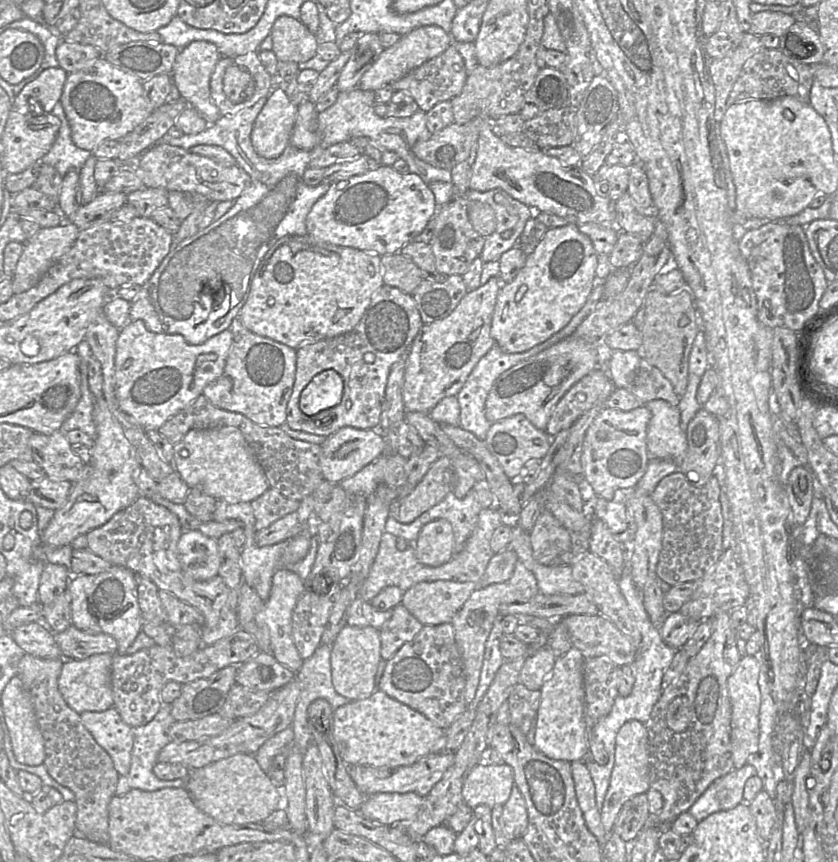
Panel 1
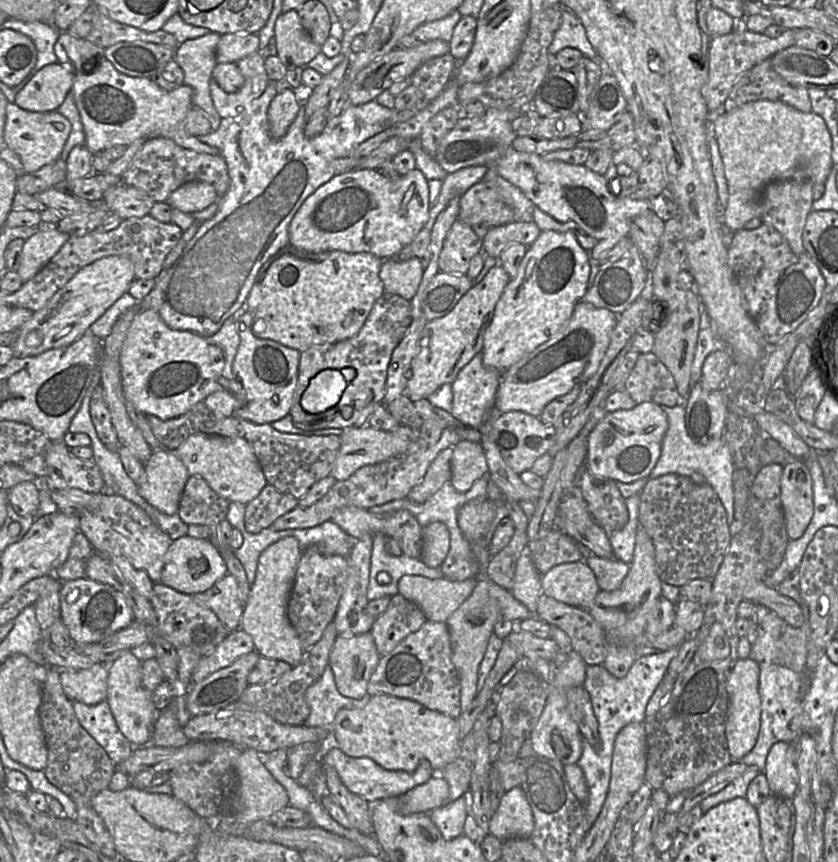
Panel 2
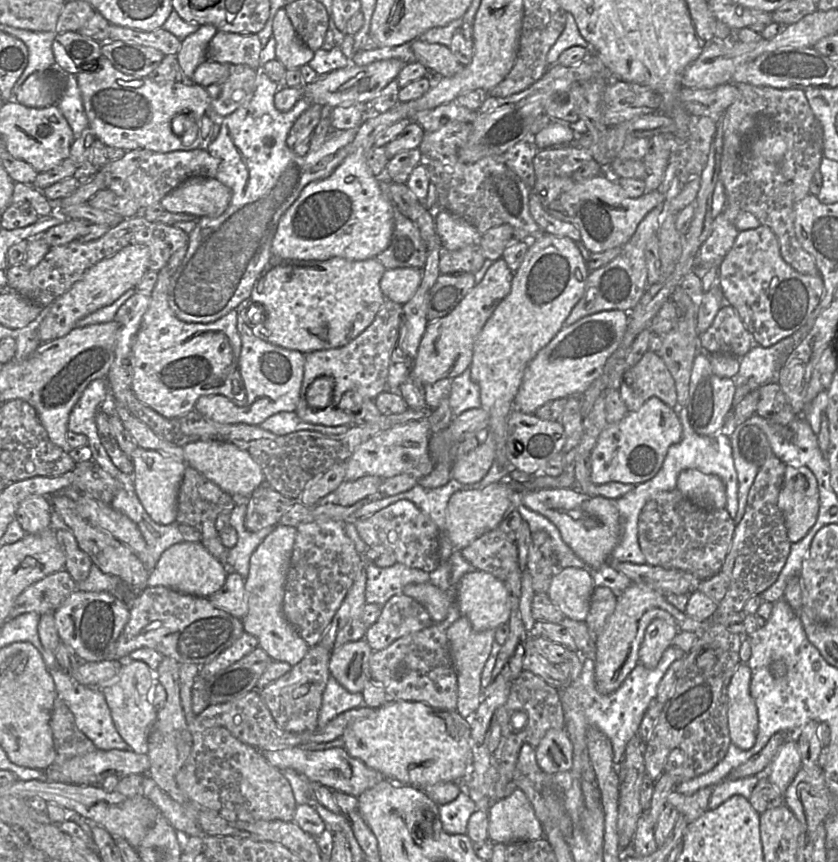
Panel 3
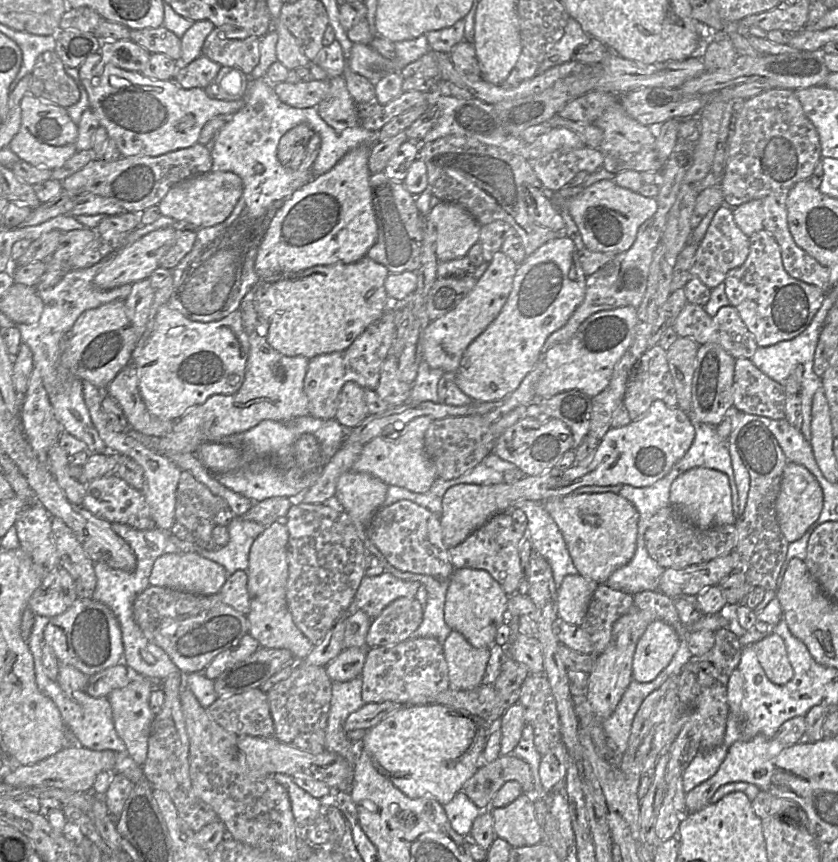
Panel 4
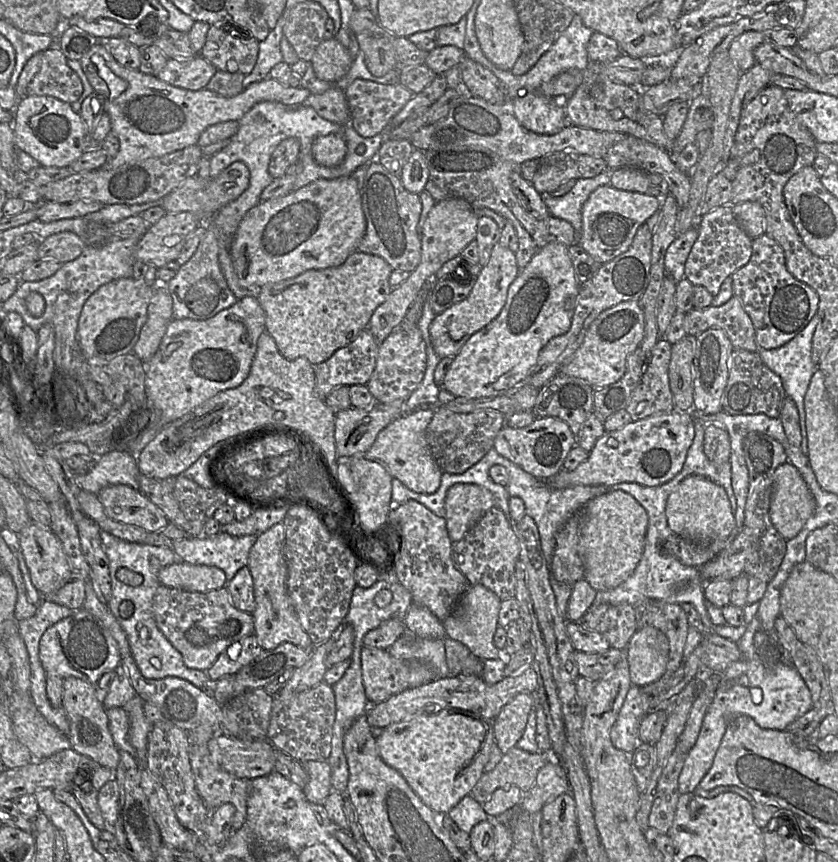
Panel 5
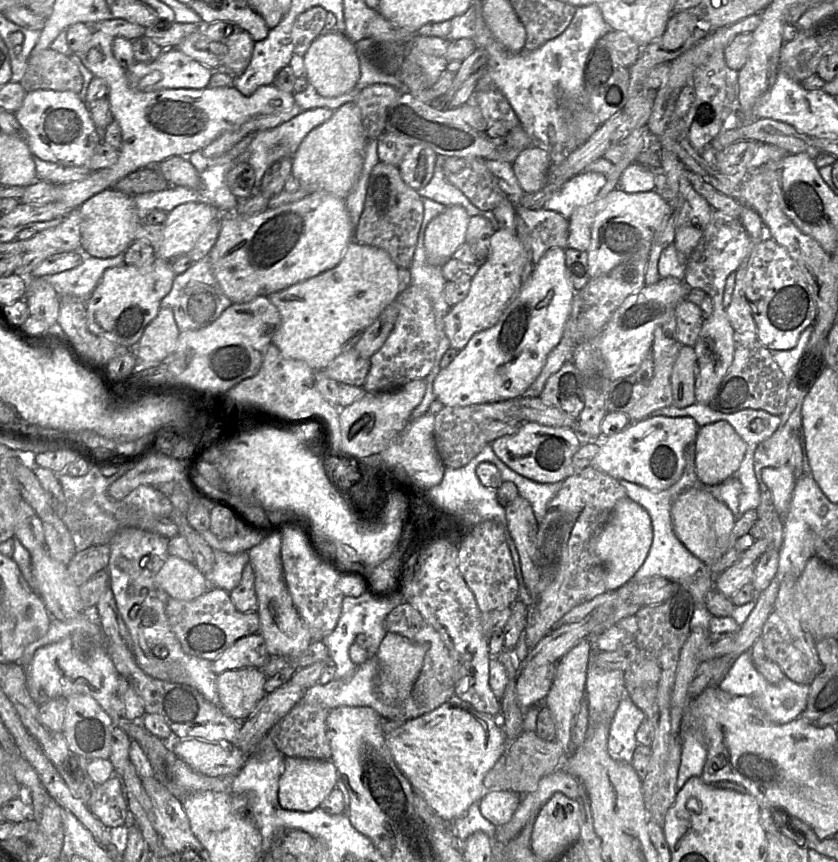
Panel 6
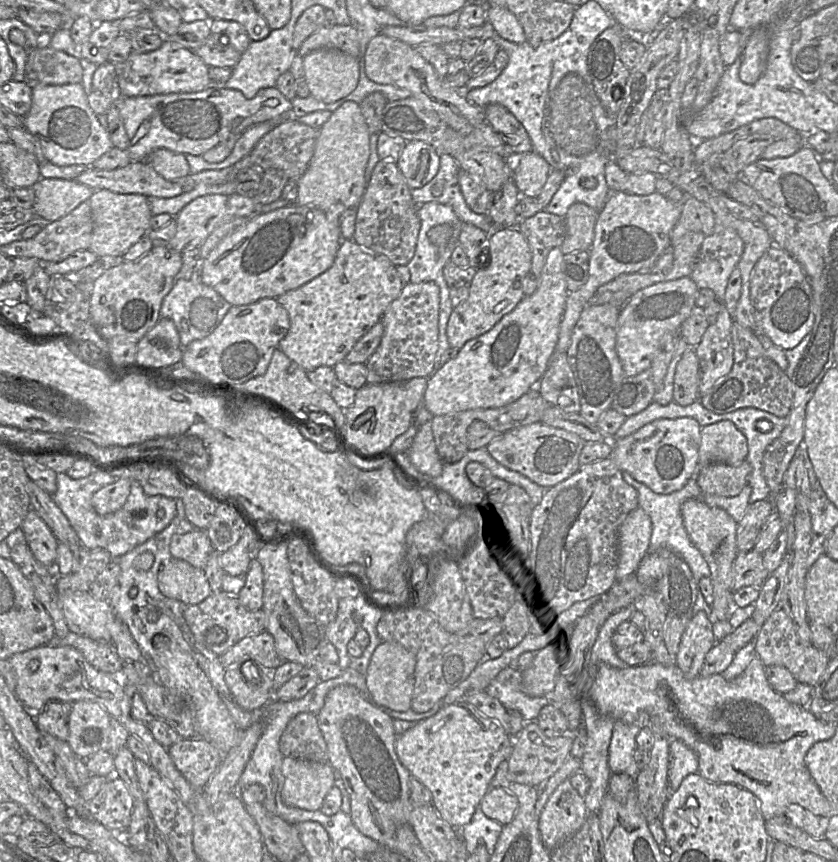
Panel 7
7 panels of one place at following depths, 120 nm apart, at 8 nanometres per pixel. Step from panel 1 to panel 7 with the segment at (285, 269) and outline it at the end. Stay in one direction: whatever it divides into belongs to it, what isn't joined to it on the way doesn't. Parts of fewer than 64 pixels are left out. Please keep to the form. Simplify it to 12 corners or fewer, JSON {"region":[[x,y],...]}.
{"region":[[342,240],[330,268],[276,298],[278,348],[334,367],[404,285],[387,256]]}

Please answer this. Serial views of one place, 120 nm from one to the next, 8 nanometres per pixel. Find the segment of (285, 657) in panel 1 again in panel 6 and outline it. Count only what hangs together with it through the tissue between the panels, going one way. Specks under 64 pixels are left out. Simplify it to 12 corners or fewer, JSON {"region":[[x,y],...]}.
{"region":[[282,529],[248,551],[269,655],[313,642],[284,583]]}

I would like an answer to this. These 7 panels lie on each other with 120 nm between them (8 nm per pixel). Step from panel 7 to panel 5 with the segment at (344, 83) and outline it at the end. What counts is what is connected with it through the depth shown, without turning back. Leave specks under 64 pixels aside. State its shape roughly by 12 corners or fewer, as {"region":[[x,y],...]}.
{"region":[[324,39],[310,61],[318,79],[336,84],[353,59]]}

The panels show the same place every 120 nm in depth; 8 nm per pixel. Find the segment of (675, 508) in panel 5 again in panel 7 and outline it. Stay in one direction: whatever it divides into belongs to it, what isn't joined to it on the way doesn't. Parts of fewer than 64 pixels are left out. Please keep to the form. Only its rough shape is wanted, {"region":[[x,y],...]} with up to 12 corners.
{"region":[[694,499],[681,514],[710,569],[711,617],[734,608],[737,523]]}

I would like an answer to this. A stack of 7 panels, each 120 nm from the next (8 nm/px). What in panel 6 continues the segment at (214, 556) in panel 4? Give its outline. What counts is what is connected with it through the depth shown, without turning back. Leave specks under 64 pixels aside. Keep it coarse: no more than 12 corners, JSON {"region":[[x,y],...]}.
{"region":[[215,551],[211,587],[231,592],[249,563],[248,552]]}

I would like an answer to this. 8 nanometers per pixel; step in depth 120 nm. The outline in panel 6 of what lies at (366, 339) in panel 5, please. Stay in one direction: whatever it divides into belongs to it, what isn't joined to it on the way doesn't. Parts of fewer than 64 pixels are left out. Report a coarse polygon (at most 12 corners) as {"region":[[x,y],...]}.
{"region":[[350,349],[324,371],[338,383],[363,387],[370,360]]}

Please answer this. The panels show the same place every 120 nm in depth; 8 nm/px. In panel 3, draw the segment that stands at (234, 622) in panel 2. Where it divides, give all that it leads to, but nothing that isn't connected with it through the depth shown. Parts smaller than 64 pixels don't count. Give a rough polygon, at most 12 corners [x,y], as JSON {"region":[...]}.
{"region":[[229,570],[209,599],[243,619],[248,610],[245,578]]}

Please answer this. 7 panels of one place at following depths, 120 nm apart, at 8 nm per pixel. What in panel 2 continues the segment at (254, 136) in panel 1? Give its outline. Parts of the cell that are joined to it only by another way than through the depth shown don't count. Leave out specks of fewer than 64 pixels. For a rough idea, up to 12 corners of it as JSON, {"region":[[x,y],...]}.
{"region":[[292,88],[268,109],[269,135],[285,136],[300,109]]}

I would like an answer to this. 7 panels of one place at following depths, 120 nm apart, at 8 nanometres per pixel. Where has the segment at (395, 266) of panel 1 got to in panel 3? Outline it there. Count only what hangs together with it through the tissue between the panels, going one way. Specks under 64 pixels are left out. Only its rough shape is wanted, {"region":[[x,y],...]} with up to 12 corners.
{"region":[[386,269],[386,300],[404,305],[415,294],[422,269]]}

